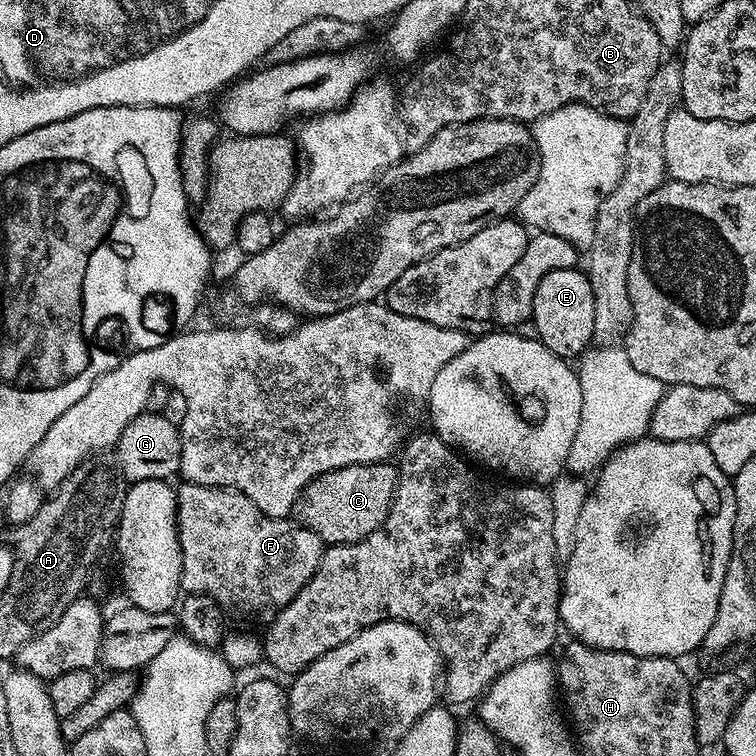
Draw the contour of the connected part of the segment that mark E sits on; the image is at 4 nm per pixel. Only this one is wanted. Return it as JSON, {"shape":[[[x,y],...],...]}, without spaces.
{"shape":[[[575,267],[546,274],[546,278],[538,282],[538,290],[534,290],[530,324],[536,327],[535,335],[544,343],[546,350],[565,358],[579,357],[588,348],[587,344],[591,345],[594,340],[594,290],[588,281],[587,271]]]}

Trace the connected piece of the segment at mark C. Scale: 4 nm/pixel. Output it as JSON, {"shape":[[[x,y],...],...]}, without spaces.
{"shape":[[[395,463],[351,464],[330,470],[311,480],[296,500],[294,519],[306,530],[314,530],[325,545],[353,544],[366,538],[388,517],[396,493]]]}

